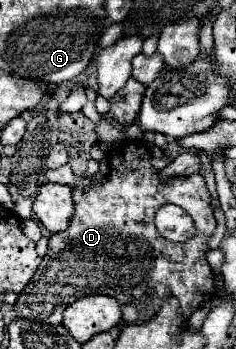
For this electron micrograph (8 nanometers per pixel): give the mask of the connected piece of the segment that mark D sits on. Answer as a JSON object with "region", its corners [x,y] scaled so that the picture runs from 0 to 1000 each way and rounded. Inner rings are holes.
{"region":[[[534,398],[458,433],[458,456],[466,456],[466,496],[432,530],[381,547],[314,547],[322,610],[297,628],[297,650],[212,679],[203,725],[178,736],[127,811],[76,845],[68,862],[76,908],[169,920],[195,931],[263,931],[263,897],[288,874],[331,862],[347,845],[432,840],[432,845],[475,845],[508,862],[517,920],[500,943],[525,943],[534,931],[559,926],[602,931],[644,908],[661,908],[686,868],[712,862],[720,851],[763,862],[763,903],[797,914],[873,862],[907,857],[907,840],[924,840],[907,777],[873,748],[881,691],[915,662],[915,628],[890,593],[890,553],[873,542],[864,507],[847,496],[822,496],[805,507],[737,513],[737,524],[678,524],[661,501],[669,490],[636,473],[644,456],[636,421],[610,404]],[[712,582],[763,587],[780,605],[805,605],[805,622],[831,645],[831,668],[814,685],[780,696],[729,696],[669,668],[653,645],[653,616],[686,587]]]}

